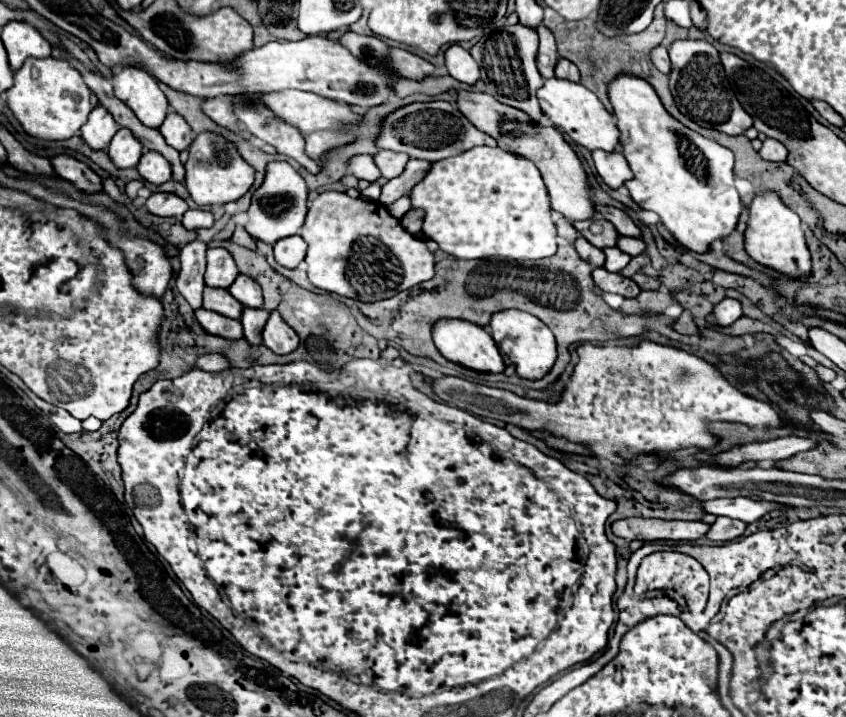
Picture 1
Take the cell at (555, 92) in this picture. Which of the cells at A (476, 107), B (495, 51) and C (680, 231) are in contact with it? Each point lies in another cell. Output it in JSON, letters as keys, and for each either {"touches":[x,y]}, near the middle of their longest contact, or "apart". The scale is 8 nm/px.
{"A":{"touches":[563,133]},"B":{"touches":[537,97]},"C":{"touches":[616,126]}}

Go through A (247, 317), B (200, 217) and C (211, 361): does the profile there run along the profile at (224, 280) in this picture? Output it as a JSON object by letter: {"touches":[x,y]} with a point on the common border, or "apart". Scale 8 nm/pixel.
{"A":"apart","B":"apart","C":"apart"}

